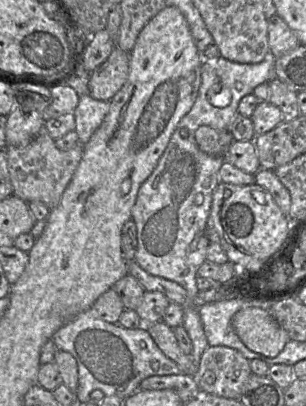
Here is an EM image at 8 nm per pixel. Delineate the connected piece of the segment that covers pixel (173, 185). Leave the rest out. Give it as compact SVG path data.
M272 54L256 64L236 63L222 56L209 60L203 58L201 85L196 101L180 120L152 174L140 186L131 210L138 242L134 261L149 274L174 281L188 293L189 304L181 305L184 308L182 325L192 341L191 356L195 364L199 364L201 356L209 347L196 305L199 293L197 271L207 261L210 243L206 237L207 220L214 191L221 182L219 170L225 162L222 156L203 152L196 142L195 132L202 125L230 130L234 117L239 113L241 99L253 93L260 84L276 78L275 60Z

